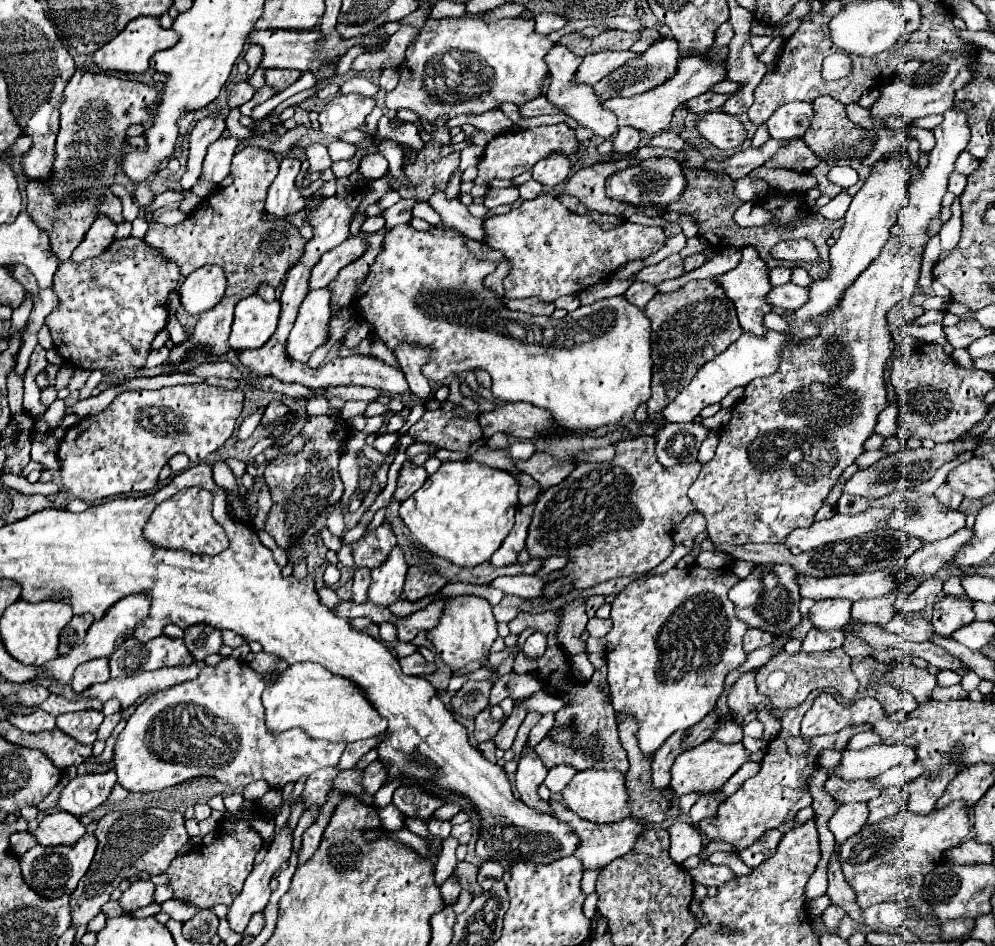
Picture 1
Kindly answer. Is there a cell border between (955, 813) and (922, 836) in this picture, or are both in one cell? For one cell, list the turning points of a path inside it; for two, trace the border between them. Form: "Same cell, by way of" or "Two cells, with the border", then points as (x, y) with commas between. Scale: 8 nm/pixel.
Same cell, by way of (953, 811)

